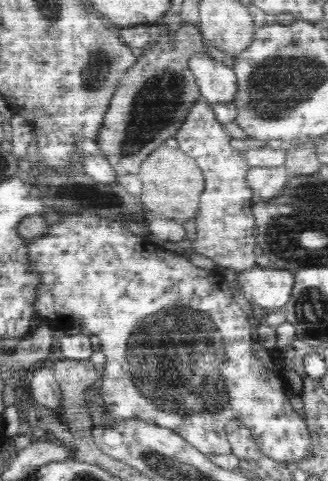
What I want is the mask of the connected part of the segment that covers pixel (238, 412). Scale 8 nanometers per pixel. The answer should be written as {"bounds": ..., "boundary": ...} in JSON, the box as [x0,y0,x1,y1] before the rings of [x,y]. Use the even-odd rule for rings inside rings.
{"bounds":[27,214,311,465],"boundary":[[[90,214],[86,215],[61,215],[56,224],[50,226],[50,230],[36,238],[36,240],[27,242],[27,257],[32,272],[39,274],[39,285],[37,286],[37,299],[33,302],[36,314],[41,315],[41,320],[45,324],[56,330],[62,326],[62,320],[71,320],[75,328],[88,328],[90,332],[98,336],[100,340],[100,351],[105,354],[104,374],[102,374],[99,394],[104,400],[104,408],[112,418],[117,420],[143,420],[148,424],[155,424],[162,428],[168,428],[172,432],[184,437],[186,442],[195,446],[205,455],[230,454],[231,446],[226,434],[226,424],[230,420],[238,420],[250,431],[254,432],[256,446],[262,454],[273,458],[279,465],[289,465],[300,462],[305,456],[308,456],[311,444],[311,436],[307,429],[305,420],[292,409],[288,402],[284,388],[288,384],[278,378],[278,370],[274,373],[268,373],[264,370],[265,366],[258,360],[252,351],[252,338],[250,337],[250,323],[244,311],[235,303],[230,286],[226,284],[223,270],[216,268],[212,272],[192,265],[192,261],[184,255],[177,255],[170,251],[162,250],[159,246],[148,239],[147,235],[137,235],[135,232],[124,228],[120,222],[112,222],[106,218],[100,218]]]}

